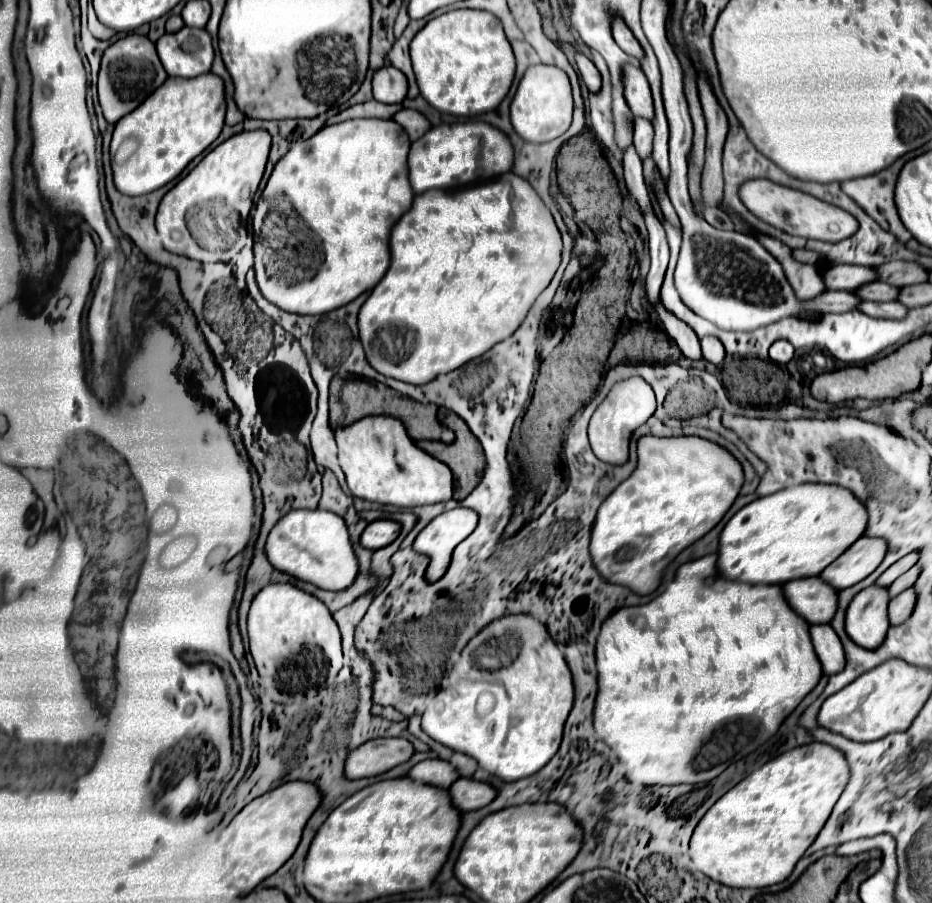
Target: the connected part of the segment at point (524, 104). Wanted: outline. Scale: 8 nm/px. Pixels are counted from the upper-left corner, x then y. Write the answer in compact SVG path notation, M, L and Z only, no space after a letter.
M547 64L529 66L511 102L511 122L517 134L527 142L549 142L561 136L571 126L571 116L573 116L573 94L565 70Z

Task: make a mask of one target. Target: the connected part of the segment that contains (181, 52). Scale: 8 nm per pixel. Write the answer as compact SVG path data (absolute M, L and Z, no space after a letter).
M181 28L157 40L159 58L169 76L193 78L211 70L215 50L205 28Z

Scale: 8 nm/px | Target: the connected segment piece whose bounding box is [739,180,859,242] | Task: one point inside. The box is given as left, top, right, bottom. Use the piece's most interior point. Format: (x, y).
(797, 213)

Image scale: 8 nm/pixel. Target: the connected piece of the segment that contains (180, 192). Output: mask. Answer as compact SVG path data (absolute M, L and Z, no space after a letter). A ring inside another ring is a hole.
M267 130L239 132L213 148L179 184L175 184L163 196L163 206L159 206L161 214L157 214L155 224L161 240L171 252L195 258L199 262L229 262L239 250L243 250L247 240L249 210L265 172L269 148L271 134ZM227 196L233 196L233 202ZM175 232L181 232L183 238L175 240Z

